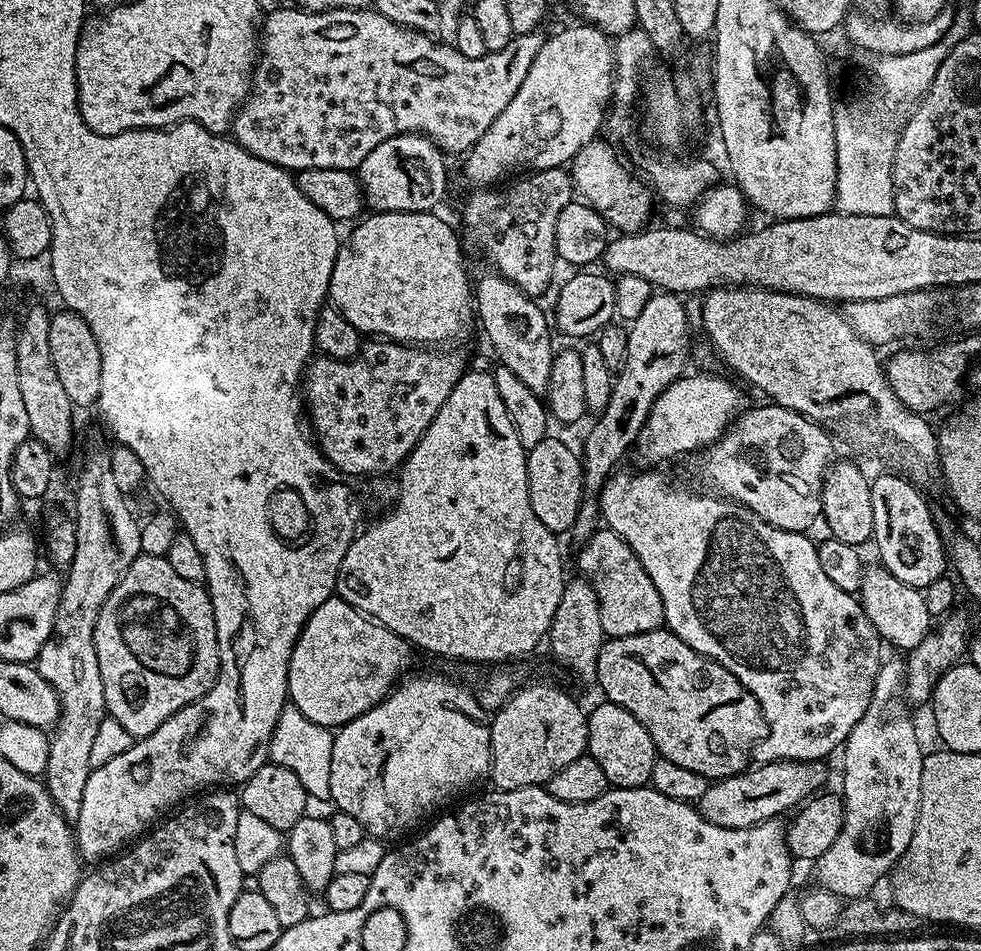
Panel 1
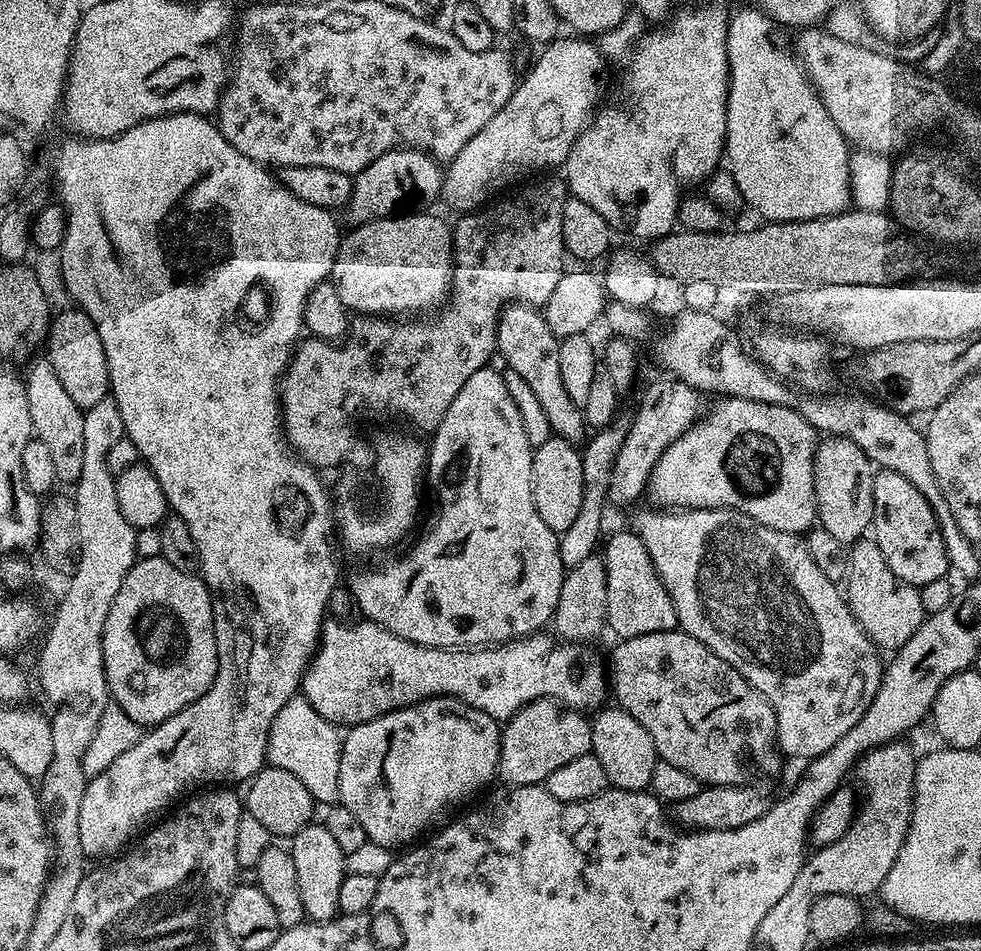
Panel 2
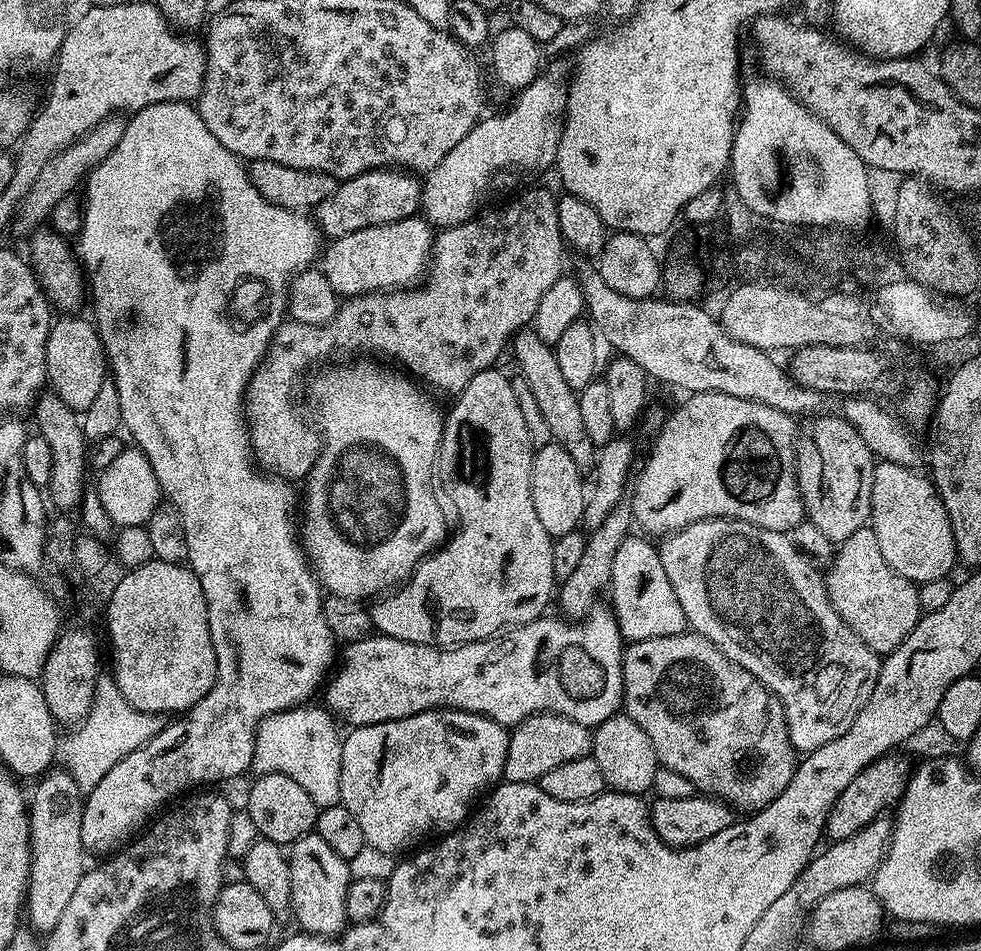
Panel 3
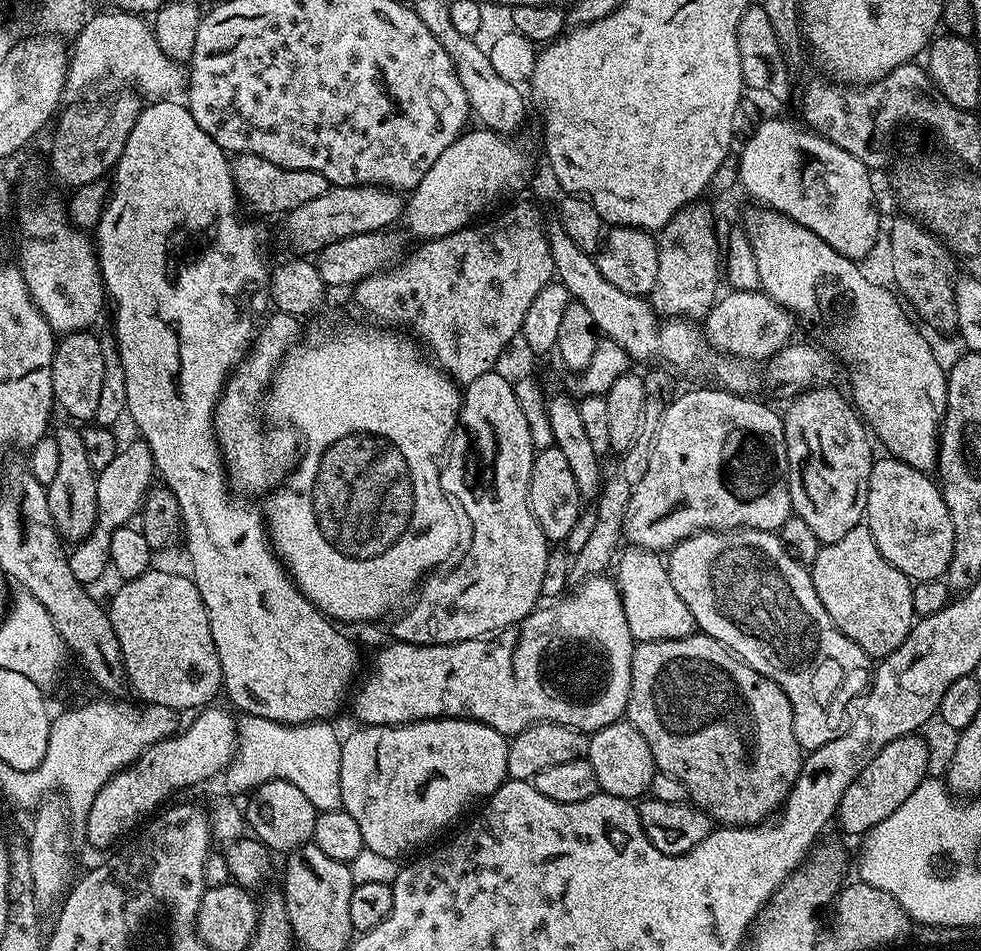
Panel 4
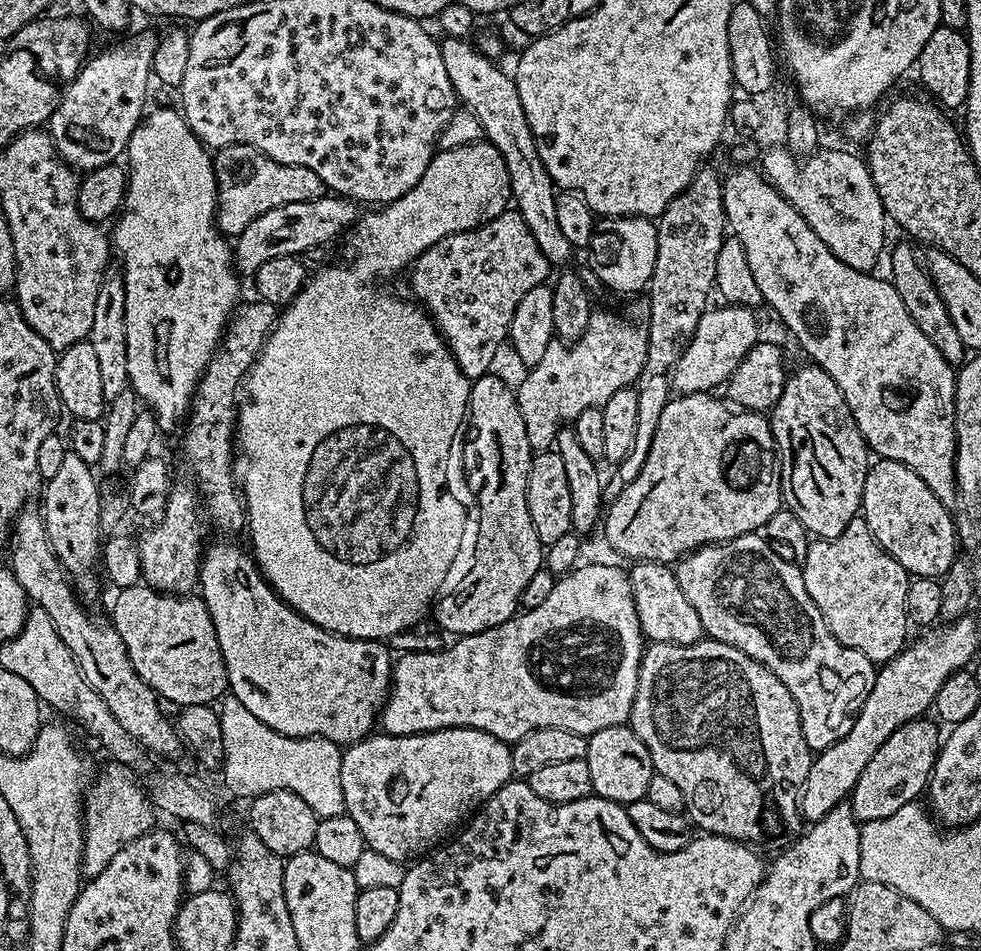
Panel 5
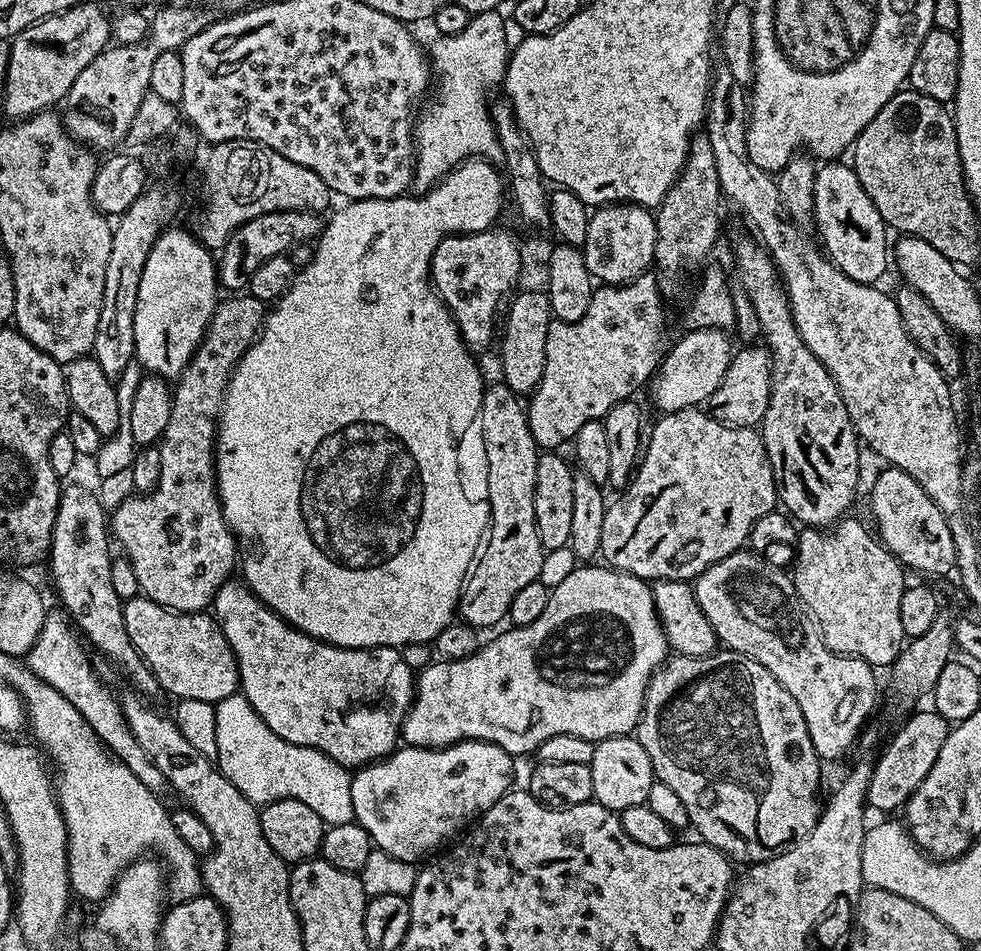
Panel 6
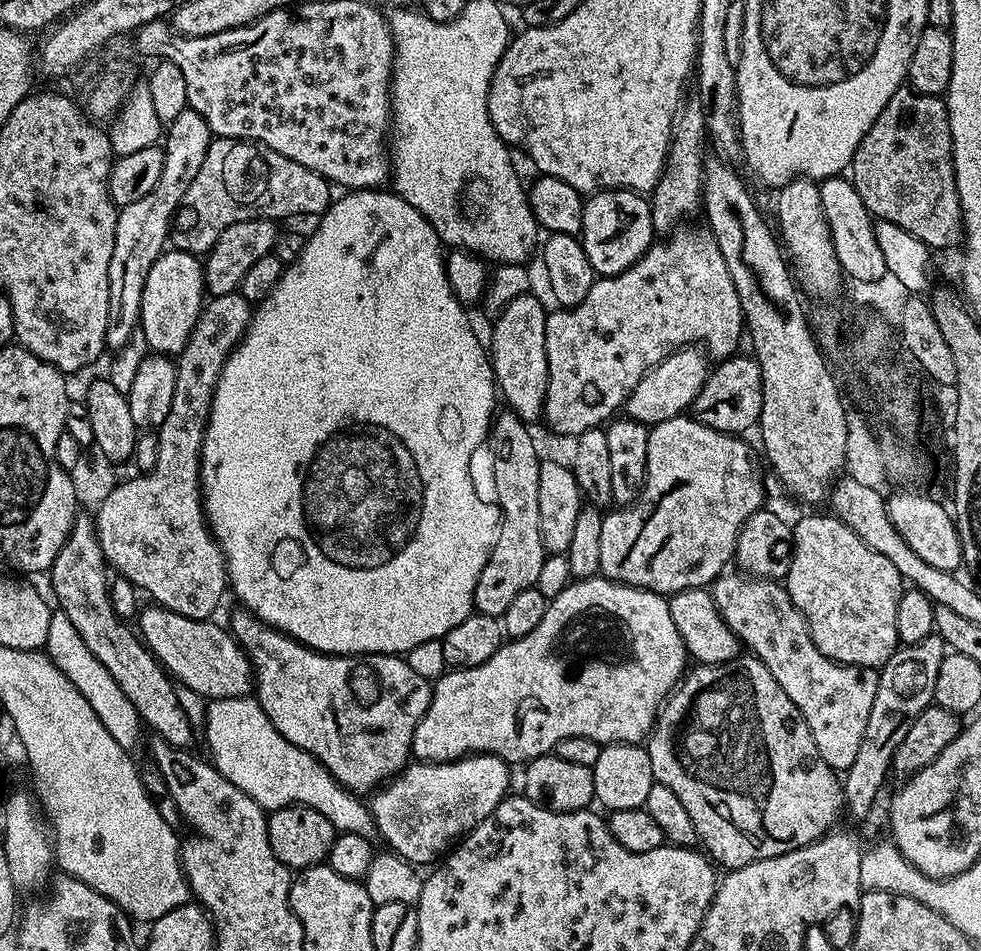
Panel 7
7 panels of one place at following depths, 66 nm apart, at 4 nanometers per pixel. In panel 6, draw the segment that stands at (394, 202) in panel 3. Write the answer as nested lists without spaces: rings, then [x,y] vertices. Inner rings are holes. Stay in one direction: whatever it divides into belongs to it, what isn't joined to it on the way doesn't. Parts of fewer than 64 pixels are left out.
[[[271,212],[250,218],[250,222],[235,228],[223,248],[219,249],[216,265],[219,287],[229,288],[227,291],[232,294],[247,289],[249,278],[262,262],[288,254],[296,243],[315,241],[321,231],[322,220],[315,212]]]

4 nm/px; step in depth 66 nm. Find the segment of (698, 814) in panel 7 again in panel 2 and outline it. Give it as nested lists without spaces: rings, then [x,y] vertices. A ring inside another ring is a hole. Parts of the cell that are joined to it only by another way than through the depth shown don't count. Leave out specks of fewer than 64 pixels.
[[[682,630],[630,636],[621,639],[619,643],[620,645],[613,650],[612,657],[606,660],[606,676],[610,681],[611,695],[613,697],[616,695],[615,703],[623,708],[626,714],[630,714],[630,718],[634,718],[634,722],[638,722],[638,726],[642,726],[646,730],[646,734],[650,734],[659,759],[670,762],[670,766],[678,766],[678,770],[686,770],[686,774],[694,774],[694,778],[698,778],[701,785],[704,786],[734,786],[741,783],[745,779],[744,760],[749,760],[760,772],[779,770],[782,756],[776,746],[774,710],[765,696],[754,686],[750,686],[750,682],[746,682],[746,678],[742,678],[742,674],[738,674],[738,670],[734,670],[734,666],[730,666],[730,662],[718,658],[718,654],[714,654],[705,644],[698,642],[698,638],[694,638]]]

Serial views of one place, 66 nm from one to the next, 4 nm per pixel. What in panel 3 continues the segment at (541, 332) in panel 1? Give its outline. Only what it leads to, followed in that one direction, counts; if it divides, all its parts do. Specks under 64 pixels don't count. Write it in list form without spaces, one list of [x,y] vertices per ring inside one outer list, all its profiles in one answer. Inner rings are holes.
[[[520,330],[513,335],[510,341],[510,352],[516,355],[516,364],[520,367],[519,379],[524,380],[526,386],[530,386],[530,394],[538,410],[542,418],[546,418],[549,437],[555,443],[560,444],[562,450],[570,454],[570,458],[574,458],[574,462],[580,469],[591,469],[598,448],[593,436],[586,434],[586,425],[584,425],[582,413],[578,407],[580,398],[577,389],[572,388],[570,382],[566,382],[562,370],[558,367],[555,347],[542,342],[542,338],[538,338],[535,331]]]

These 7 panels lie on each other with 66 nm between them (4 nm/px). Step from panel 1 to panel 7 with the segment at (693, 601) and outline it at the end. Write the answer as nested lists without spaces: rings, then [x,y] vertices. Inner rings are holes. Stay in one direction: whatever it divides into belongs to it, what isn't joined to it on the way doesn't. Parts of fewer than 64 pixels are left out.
[[[728,570],[716,577],[710,591],[726,626],[730,626],[730,630],[751,655],[768,667],[778,686],[782,686],[782,690],[790,694],[790,702],[794,702],[802,718],[806,718],[806,726],[810,726],[810,734],[814,734],[814,742],[818,746],[818,754],[822,754],[822,762],[843,774],[850,766],[854,766],[858,746],[862,746],[862,733],[866,731],[870,706],[874,706],[874,694],[878,690],[877,669],[858,668],[855,664],[840,664],[837,660],[826,658],[826,654],[822,654],[822,650],[814,646],[806,618],[800,613],[798,606],[794,606],[787,587],[783,583],[775,584],[776,582],[772,578],[757,578]]]

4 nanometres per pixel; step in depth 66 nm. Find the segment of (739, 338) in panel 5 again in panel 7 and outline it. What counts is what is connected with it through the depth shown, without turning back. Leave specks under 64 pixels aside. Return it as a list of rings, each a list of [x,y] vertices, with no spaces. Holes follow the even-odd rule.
[[[689,346],[670,354],[662,362],[658,362],[658,366],[651,368],[640,379],[638,386],[634,386],[626,401],[627,416],[631,420],[651,426],[687,413],[692,407],[694,398],[702,390],[709,371],[709,357],[699,347]]]

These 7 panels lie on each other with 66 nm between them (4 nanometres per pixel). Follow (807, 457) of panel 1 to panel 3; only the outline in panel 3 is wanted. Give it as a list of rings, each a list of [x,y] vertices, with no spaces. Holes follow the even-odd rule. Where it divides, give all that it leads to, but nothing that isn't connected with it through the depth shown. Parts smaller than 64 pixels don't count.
[[[694,392],[687,399],[681,408],[669,414],[652,444],[652,453],[636,480],[631,515],[648,520],[652,532],[667,533],[677,527],[676,520],[685,518],[731,518],[757,524],[766,530],[791,533],[806,516],[800,487],[796,484],[793,417],[774,406],[736,398],[734,394]]]

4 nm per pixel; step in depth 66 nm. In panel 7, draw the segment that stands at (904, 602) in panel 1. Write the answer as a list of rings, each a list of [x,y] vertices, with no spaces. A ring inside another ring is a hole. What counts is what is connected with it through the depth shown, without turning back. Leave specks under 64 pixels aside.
[[[834,514],[827,515],[804,516],[797,524],[794,524],[790,545],[792,561],[788,564],[788,580],[786,579],[788,593],[794,606],[798,606],[798,610],[806,618],[814,646],[818,646],[818,650],[822,650],[822,654],[826,654],[826,658],[837,660],[840,664],[855,664],[858,668],[879,670],[896,653],[898,647],[898,630],[894,626],[894,618],[898,618],[898,602],[900,601],[900,593],[905,591],[905,581],[901,580],[900,571],[894,566],[894,562],[890,562],[890,558],[878,554],[878,550],[870,550],[870,546],[866,546],[866,542],[862,542],[862,538],[858,538],[858,534],[854,534],[854,530],[850,530],[850,526],[843,524],[837,516]]]

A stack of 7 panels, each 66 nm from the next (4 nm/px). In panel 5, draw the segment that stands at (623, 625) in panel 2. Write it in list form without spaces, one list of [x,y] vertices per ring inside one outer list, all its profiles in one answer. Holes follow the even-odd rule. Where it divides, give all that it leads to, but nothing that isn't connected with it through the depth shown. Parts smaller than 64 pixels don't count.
[[[649,560],[633,563],[630,579],[632,596],[640,612],[640,626],[649,641],[657,644],[697,644],[705,639],[702,618],[698,618],[698,610],[690,606],[686,594],[682,594],[682,586],[678,586],[678,578],[669,565],[655,564]]]

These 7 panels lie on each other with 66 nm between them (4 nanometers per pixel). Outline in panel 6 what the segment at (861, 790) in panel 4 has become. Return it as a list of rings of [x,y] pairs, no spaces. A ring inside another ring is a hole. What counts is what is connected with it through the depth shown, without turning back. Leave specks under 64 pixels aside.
[[[916,710],[907,717],[908,720],[892,736],[892,741],[884,748],[880,757],[875,757],[870,786],[868,787],[869,809],[877,808],[880,814],[892,814],[903,809],[908,799],[918,790],[922,778],[930,774],[930,766],[938,762],[938,750],[942,750],[942,742],[946,742],[950,731],[950,721],[942,718],[934,710],[920,712]]]

